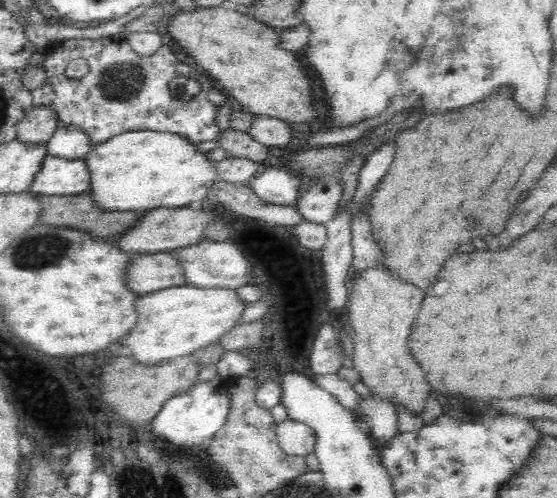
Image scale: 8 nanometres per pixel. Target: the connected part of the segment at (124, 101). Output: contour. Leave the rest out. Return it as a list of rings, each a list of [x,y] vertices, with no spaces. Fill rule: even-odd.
[[[116,34],[100,39],[68,39],[54,42],[51,51],[45,54],[41,62],[42,68],[46,70],[48,78],[42,88],[31,90],[34,107],[52,107],[58,113],[60,124],[78,126],[90,136],[92,144],[97,145],[109,138],[131,132],[134,130],[170,131],[178,135],[190,138],[196,145],[200,142],[216,142],[220,137],[220,128],[216,126],[216,117],[220,116],[220,108],[208,101],[208,92],[216,88],[211,75],[195,63],[178,60],[178,54],[174,48],[162,45],[154,54],[142,54],[140,56],[126,40],[126,37]],[[85,58],[88,61],[89,71],[86,76],[79,79],[68,78],[66,67],[70,60]],[[183,74],[190,78],[197,78],[202,84],[202,92],[192,98],[190,102],[176,101],[169,92],[168,84],[174,76]]]

